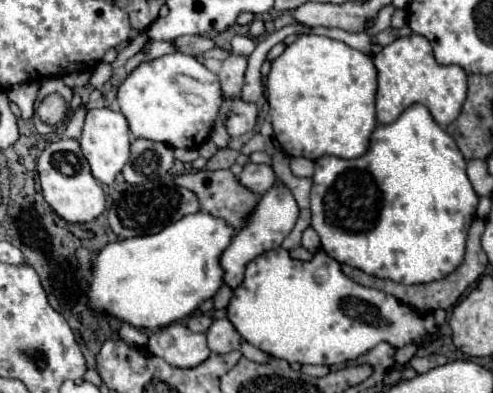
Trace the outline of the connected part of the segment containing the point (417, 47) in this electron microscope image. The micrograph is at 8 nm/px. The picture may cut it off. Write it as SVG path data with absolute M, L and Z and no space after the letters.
M410 34L394 40L374 54L378 70L376 118L380 124L392 124L410 104L424 104L432 118L446 128L460 112L466 98L466 72L458 66L440 66L432 56L430 42L420 34Z

